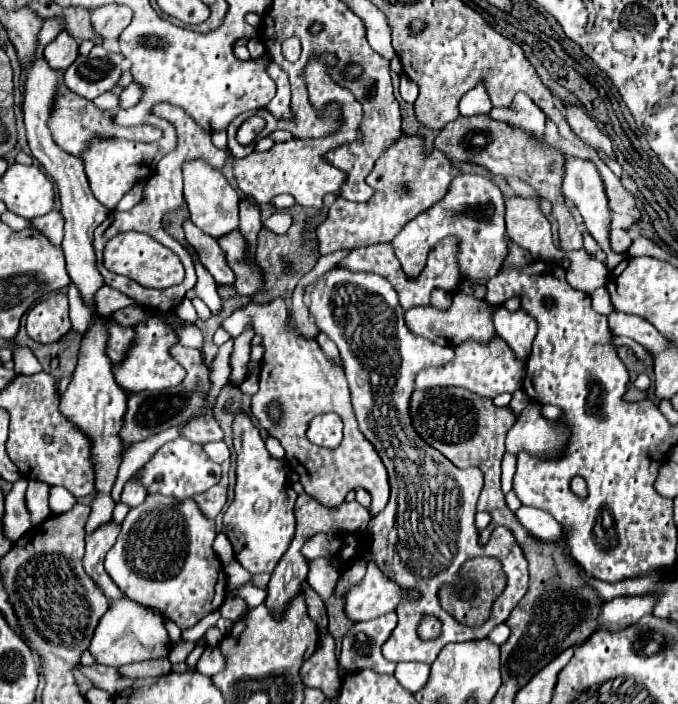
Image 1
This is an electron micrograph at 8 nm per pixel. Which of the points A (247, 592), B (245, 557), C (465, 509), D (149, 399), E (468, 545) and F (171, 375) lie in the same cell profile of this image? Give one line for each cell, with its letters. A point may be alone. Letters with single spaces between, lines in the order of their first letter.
A
B
C E
D
F

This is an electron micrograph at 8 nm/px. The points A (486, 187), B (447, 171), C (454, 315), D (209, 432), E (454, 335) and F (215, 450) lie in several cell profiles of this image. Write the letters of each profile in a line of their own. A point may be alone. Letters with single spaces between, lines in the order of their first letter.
A
B
C E
D
F

